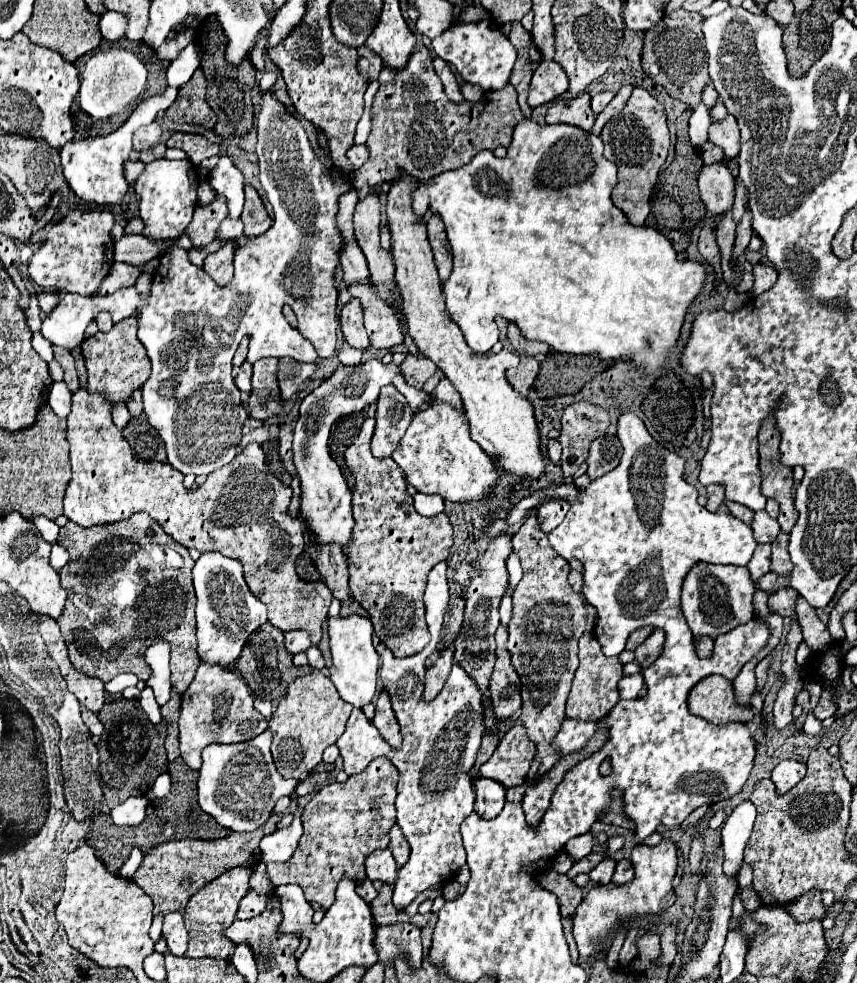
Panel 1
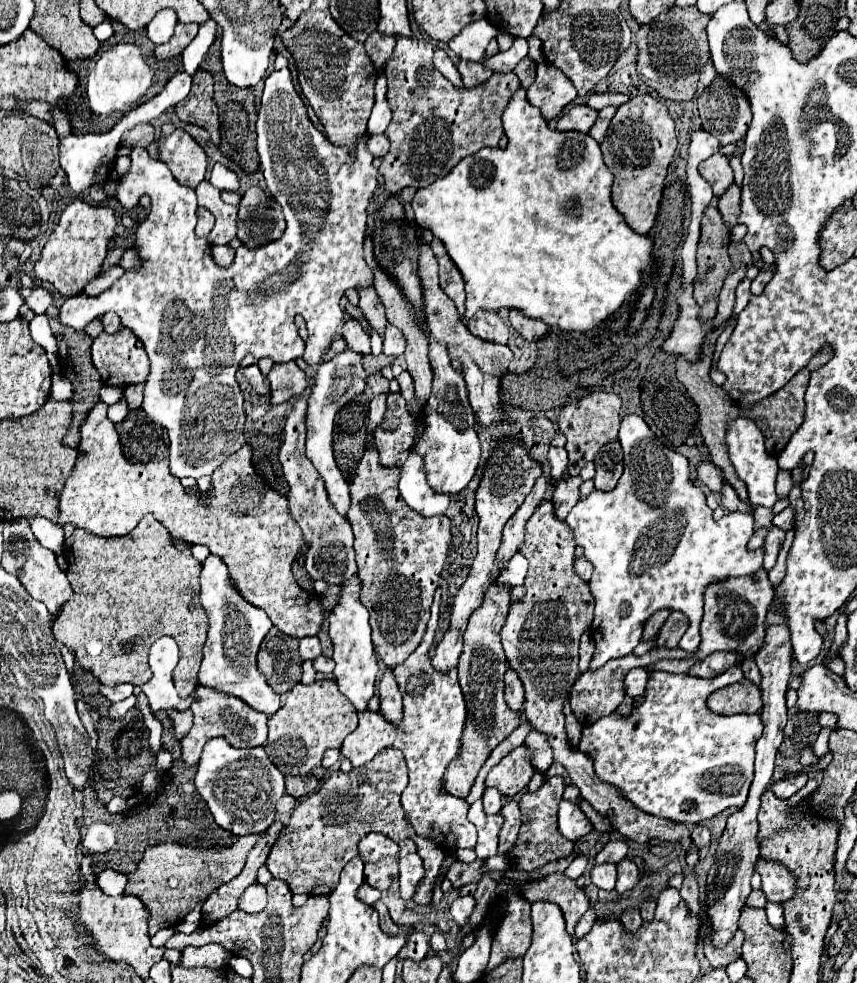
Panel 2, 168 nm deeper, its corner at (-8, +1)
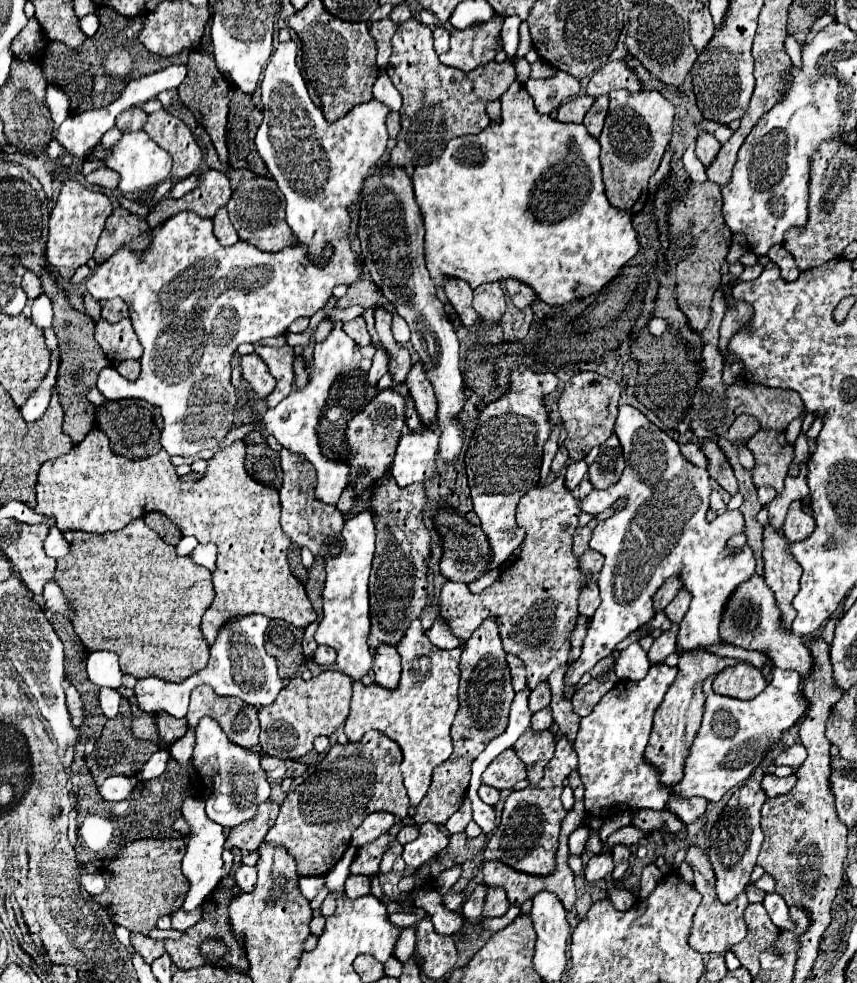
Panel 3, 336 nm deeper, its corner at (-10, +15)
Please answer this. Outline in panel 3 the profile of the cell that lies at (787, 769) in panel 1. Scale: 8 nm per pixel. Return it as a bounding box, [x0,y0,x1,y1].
[762,774,796,796]

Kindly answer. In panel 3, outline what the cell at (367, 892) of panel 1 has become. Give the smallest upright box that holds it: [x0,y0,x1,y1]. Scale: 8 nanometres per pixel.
[346,874,370,898]

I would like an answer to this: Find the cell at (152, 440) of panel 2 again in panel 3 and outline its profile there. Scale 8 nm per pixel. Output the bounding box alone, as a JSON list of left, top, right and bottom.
[96,398,162,458]

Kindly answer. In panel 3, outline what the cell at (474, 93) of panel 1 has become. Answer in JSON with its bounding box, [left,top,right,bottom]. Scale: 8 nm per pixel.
[440,14,504,72]

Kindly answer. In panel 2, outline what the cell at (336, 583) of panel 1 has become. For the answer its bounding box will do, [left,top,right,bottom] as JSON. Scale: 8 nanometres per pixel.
[280,392,356,584]

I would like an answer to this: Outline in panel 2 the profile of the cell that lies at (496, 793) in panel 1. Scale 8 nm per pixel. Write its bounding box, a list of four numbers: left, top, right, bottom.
[482,788,504,814]

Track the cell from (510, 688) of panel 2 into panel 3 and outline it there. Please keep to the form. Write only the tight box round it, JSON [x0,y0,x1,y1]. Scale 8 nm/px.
[506,656,526,692]

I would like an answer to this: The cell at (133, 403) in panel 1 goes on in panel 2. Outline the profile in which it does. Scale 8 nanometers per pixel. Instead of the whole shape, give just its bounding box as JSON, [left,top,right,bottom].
[124,384,144,410]

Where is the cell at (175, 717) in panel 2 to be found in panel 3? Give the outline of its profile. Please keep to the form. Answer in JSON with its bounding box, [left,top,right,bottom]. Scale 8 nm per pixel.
[156,712,188,748]

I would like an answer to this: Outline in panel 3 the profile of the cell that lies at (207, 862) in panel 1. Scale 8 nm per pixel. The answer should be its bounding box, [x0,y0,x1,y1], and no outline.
[94,838,190,934]

